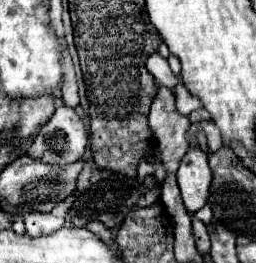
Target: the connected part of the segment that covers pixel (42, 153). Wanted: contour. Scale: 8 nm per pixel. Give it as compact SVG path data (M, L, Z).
M59 105L51 119L41 127L27 155L47 161L47 165L67 165L83 157L89 143L87 129L75 109Z

